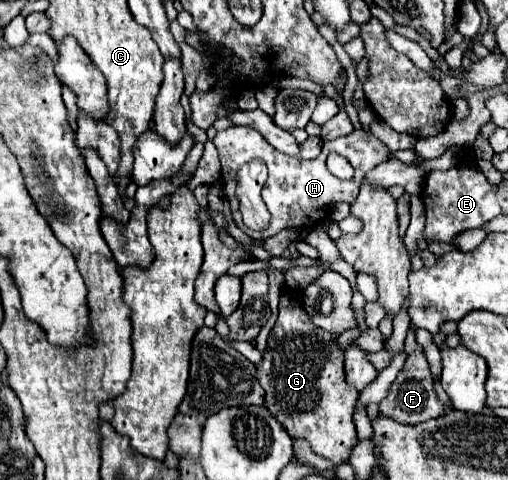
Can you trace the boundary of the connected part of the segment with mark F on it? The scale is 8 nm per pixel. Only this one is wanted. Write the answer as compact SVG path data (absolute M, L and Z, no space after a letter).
M414 351L408 355L402 371L398 373L396 381L392 383L392 389L390 389L390 395L380 403L380 413L398 421L398 423L422 423L422 421L428 421L428 419L436 419L444 413L444 405L438 401L438 395L434 391L434 381L432 381L432 375L430 375L430 369L428 369L428 361L424 357L422 351Z

